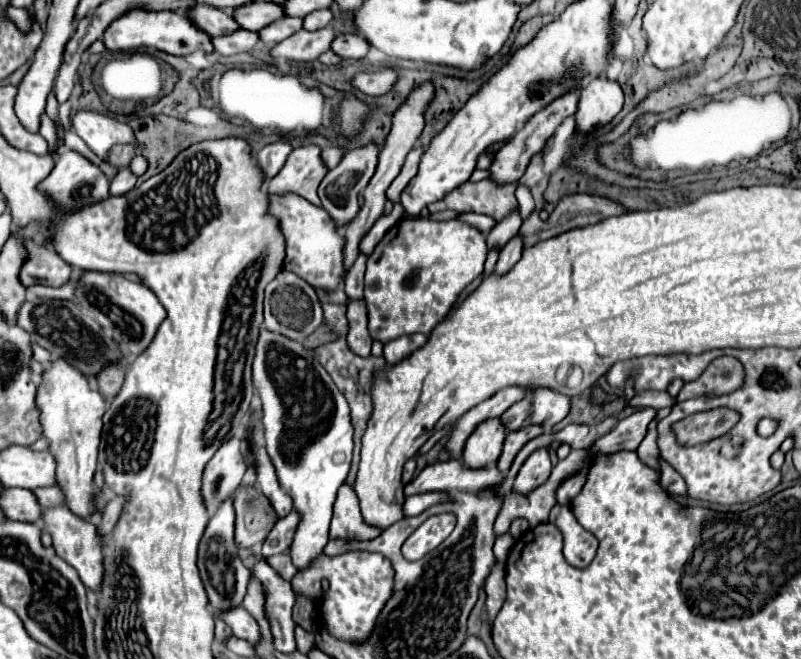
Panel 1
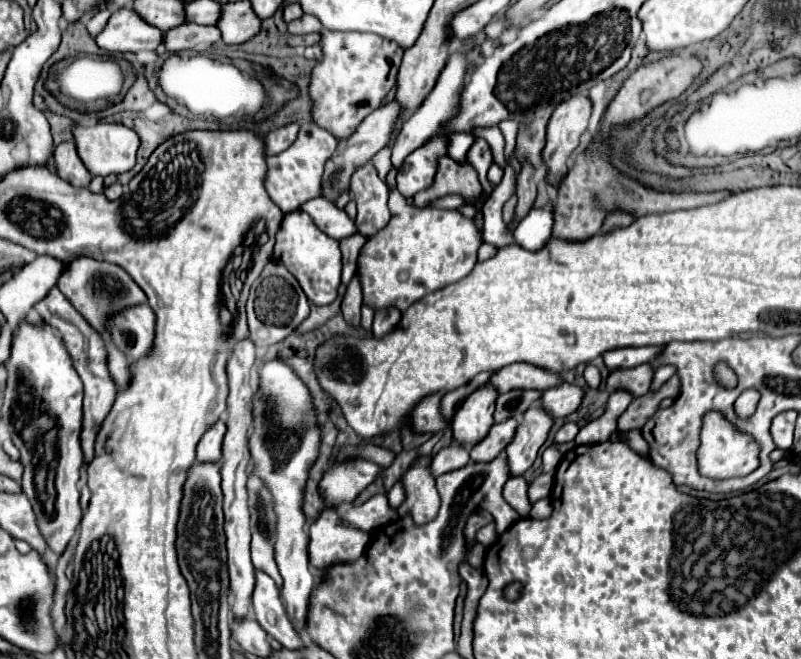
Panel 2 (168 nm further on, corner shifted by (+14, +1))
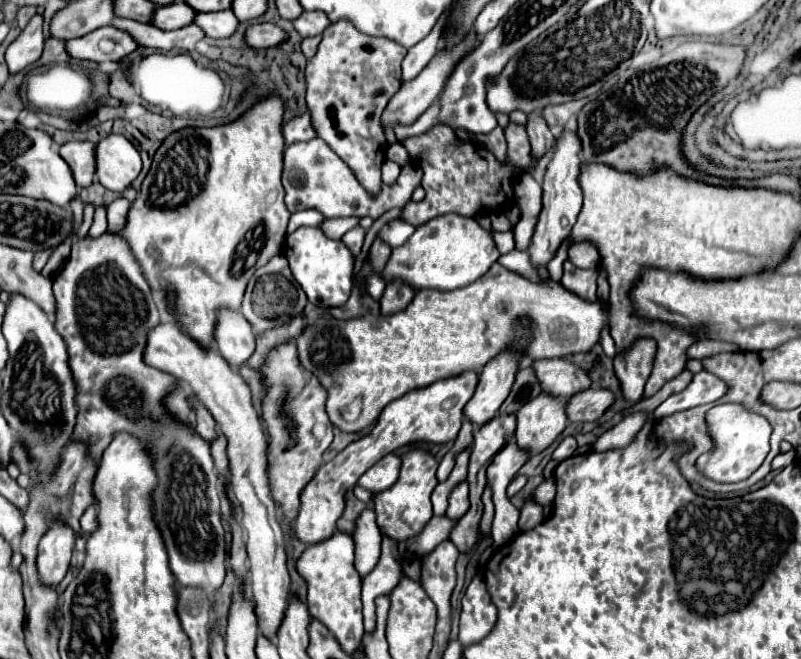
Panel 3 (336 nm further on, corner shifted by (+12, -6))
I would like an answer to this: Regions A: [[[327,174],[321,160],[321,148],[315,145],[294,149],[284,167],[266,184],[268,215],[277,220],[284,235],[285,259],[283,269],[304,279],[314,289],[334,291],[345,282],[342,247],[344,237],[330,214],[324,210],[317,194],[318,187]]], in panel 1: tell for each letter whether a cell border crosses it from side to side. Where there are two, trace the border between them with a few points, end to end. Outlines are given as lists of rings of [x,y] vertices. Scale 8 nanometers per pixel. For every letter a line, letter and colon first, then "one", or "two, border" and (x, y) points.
A: two, border (267, 193), (279, 194), (293, 191), (305, 197), (311, 203), (320, 205)

